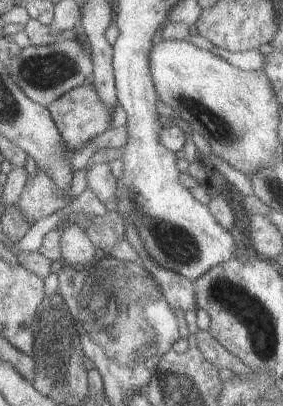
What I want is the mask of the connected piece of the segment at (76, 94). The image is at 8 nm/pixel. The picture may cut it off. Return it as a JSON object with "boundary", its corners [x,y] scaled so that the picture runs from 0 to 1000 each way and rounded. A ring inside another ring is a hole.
{"boundary":[[[269,212],[254,222],[240,222],[205,246],[170,256],[163,271],[170,271],[191,310],[205,315],[205,330],[212,330],[212,340],[219,340],[240,374],[276,369],[283,360],[297,360],[304,350],[318,350],[346,330],[375,325],[389,300],[396,300],[396,286],[382,276],[382,266],[367,266],[367,256],[353,251],[353,241],[339,236],[325,212],[311,212],[311,217],[304,212]]]}

